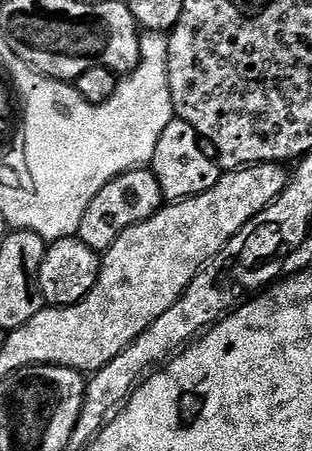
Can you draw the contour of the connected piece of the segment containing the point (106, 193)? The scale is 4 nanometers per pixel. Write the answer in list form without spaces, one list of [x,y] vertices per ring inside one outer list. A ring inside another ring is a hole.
[[[152,168],[128,169],[119,174],[114,181],[107,183],[107,187],[103,187],[103,191],[95,195],[95,199],[91,199],[91,207],[83,211],[83,223],[79,223],[77,236],[92,249],[110,249],[120,233],[127,231],[127,227],[155,215],[162,204],[161,188]]]

